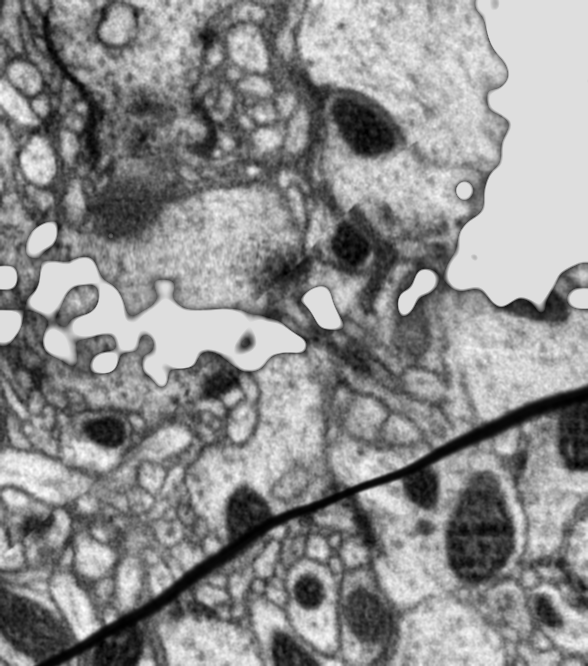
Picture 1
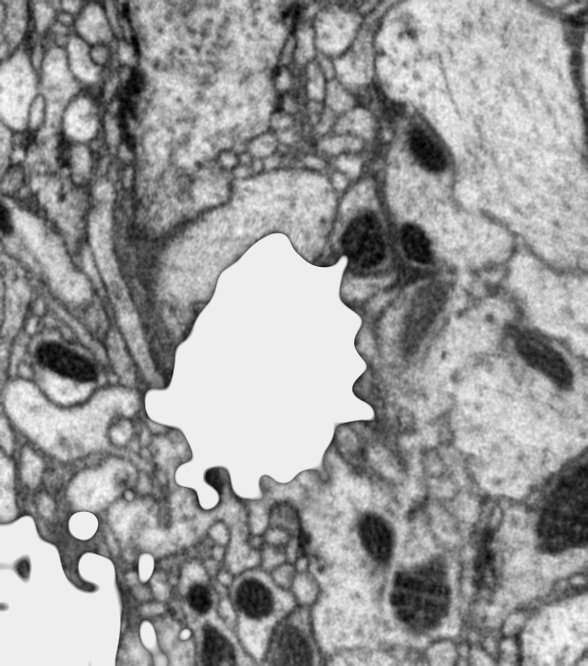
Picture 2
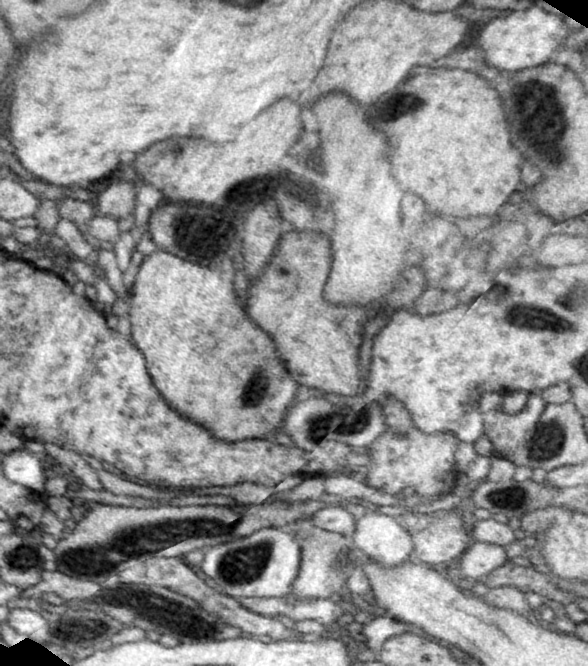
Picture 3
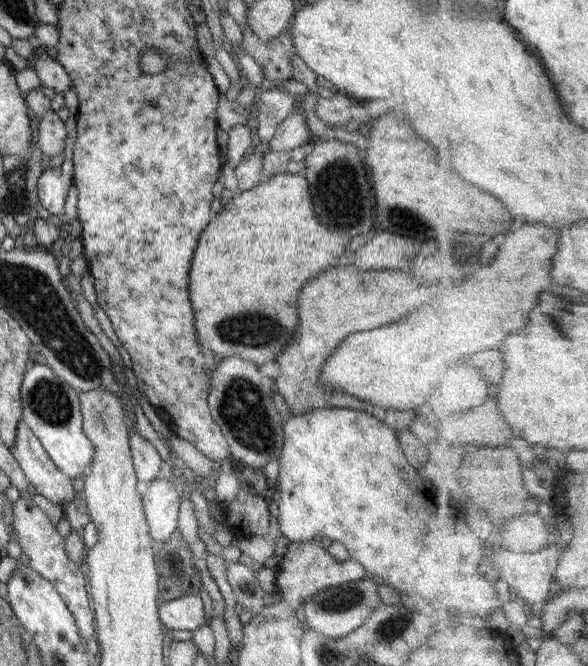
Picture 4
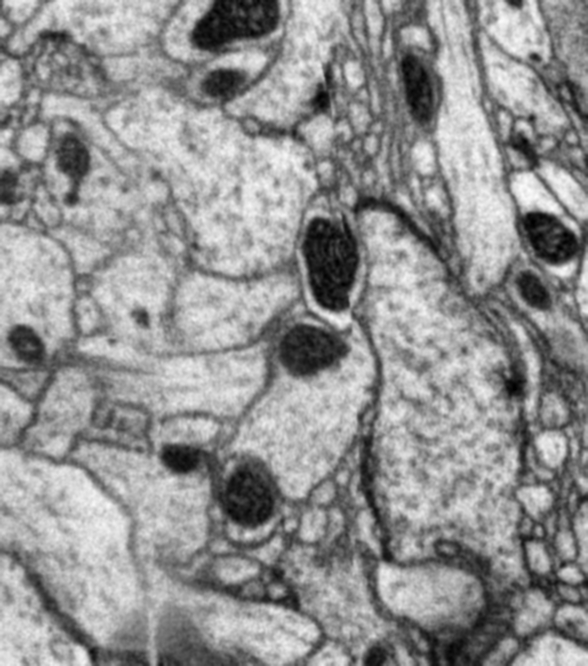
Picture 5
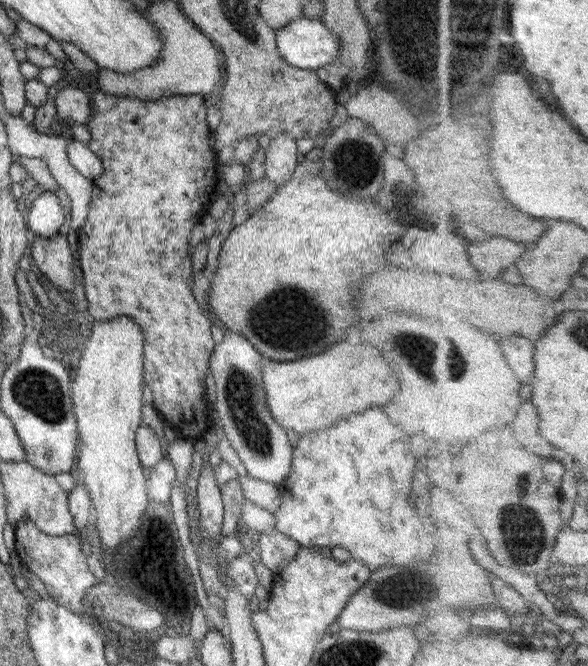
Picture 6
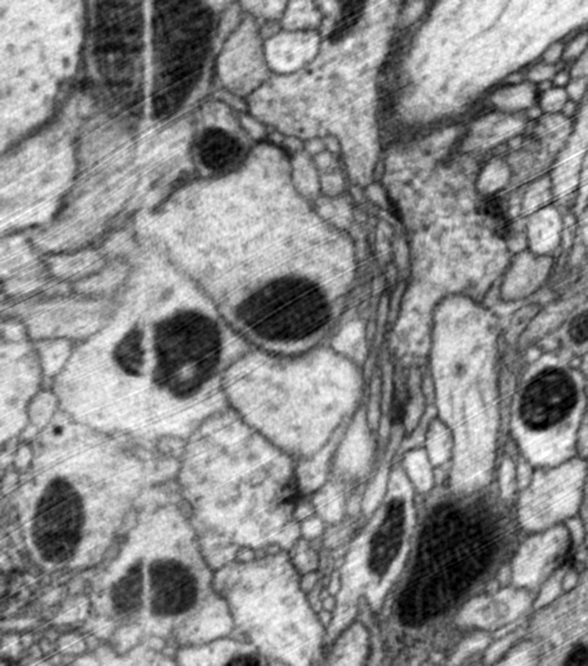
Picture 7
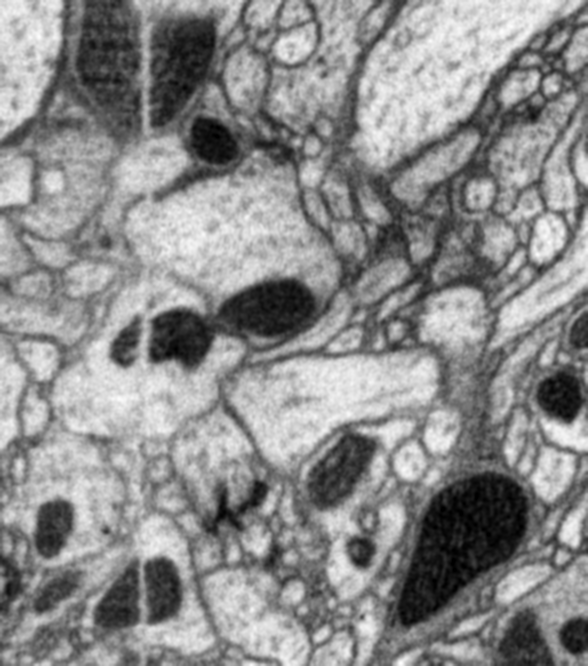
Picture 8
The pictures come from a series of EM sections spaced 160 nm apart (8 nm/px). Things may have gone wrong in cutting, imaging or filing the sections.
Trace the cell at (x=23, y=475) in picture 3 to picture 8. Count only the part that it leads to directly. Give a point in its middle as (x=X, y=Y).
(x=550, y=234)

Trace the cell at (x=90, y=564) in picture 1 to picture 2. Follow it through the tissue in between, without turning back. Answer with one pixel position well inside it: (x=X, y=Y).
(x=31, y=465)

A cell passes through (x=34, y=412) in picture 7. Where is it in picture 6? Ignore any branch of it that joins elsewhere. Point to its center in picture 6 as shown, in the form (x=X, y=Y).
(x=526, y=429)

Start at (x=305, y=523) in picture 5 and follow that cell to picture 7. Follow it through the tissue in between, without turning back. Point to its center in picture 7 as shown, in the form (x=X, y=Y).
(x=306, y=179)

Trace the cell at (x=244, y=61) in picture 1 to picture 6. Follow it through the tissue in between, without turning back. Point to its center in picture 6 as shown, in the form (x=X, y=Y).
(x=280, y=8)

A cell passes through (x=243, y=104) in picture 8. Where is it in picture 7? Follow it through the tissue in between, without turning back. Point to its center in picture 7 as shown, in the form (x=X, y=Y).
(x=241, y=67)

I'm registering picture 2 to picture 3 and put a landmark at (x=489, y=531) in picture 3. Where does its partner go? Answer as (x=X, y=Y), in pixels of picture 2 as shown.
(x=158, y=577)

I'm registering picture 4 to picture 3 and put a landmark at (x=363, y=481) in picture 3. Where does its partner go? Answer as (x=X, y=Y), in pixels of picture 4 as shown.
(x=194, y=467)

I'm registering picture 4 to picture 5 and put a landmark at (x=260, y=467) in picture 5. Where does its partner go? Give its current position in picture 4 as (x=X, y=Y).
(x=333, y=209)

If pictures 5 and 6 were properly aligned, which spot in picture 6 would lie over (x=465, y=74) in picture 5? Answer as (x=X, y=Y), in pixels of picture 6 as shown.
(x=112, y=578)

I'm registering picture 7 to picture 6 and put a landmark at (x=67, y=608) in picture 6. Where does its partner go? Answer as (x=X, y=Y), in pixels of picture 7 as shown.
(x=527, y=612)

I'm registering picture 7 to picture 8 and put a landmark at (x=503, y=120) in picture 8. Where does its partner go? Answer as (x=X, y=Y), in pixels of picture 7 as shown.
(x=508, y=131)

